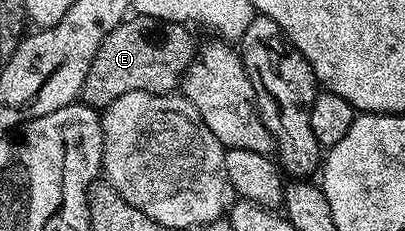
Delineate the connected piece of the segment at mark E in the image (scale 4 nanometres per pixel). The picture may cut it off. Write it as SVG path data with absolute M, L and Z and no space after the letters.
M127 19L112 27L104 43L100 43L100 51L96 51L96 59L92 59L88 75L84 79L81 104L101 111L120 99L120 95L128 95L128 91L173 94L179 88L182 74L194 60L196 41L194 45L188 34L174 33L167 41L157 45L146 34L147 22L142 19L134 20L138 21Z

